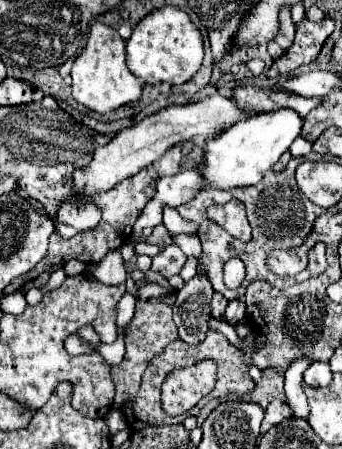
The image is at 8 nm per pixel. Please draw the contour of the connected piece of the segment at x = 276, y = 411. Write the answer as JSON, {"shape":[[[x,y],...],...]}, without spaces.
{"shape":[[[274,399],[266,411],[264,411],[264,421],[262,421],[262,433],[266,433],[272,425],[280,423],[282,419],[288,419],[292,417],[292,409],[286,401],[280,401],[280,399]]]}

